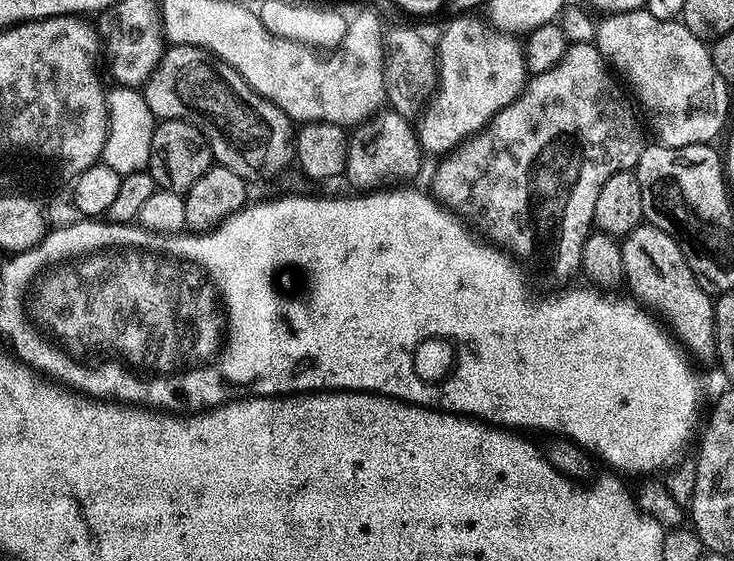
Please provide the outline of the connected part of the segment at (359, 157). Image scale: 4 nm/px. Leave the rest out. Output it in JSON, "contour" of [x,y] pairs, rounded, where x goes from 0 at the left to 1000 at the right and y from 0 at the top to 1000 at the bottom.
{"contour":[[[519,196],[504,214],[486,221],[474,246],[469,314],[485,339],[527,339],[550,332],[572,307],[572,246],[563,216],[533,196]]]}

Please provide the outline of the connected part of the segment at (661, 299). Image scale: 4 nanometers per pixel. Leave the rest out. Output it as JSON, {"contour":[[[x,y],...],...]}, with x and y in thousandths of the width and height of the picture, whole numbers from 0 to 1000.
{"contour":[[[875,396],[849,422],[845,451],[853,513],[862,520],[857,522],[866,540],[902,572],[903,583],[920,601],[925,619],[944,643],[974,643],[973,535],[969,526],[965,529],[966,515],[935,467],[924,431],[918,431],[918,424],[907,417],[907,410],[896,410],[896,403]]]}

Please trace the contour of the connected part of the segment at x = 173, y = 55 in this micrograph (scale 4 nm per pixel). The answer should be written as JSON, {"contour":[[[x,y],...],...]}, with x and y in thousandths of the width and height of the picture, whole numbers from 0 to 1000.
{"contour":[[[237,78],[225,84],[218,116],[210,123],[202,148],[193,157],[199,189],[213,205],[214,216],[255,214],[272,228],[289,269],[290,287],[301,299],[319,303],[334,324],[345,324],[353,314],[368,314],[402,287],[403,246],[399,216],[373,182],[351,168],[338,152],[335,139],[324,132],[282,86],[263,78]]]}

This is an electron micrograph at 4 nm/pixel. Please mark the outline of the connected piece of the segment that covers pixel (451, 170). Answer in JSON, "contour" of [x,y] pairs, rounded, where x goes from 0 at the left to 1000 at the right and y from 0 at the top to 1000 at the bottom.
{"contour":[[[789,75],[790,78],[775,77],[768,100],[752,123],[741,130],[726,134],[714,152],[714,162],[695,189],[689,189],[668,219],[661,223],[654,235],[639,242],[632,255],[623,258],[614,271],[604,280],[605,285],[594,299],[589,314],[589,335],[586,342],[594,357],[610,374],[620,381],[627,392],[636,396],[644,408],[665,406],[663,426],[672,437],[691,446],[704,465],[721,463],[736,485],[753,492],[757,499],[774,499],[783,485],[789,487],[793,478],[793,446],[798,424],[809,406],[809,367],[815,367],[815,346],[820,346],[820,332],[826,332],[826,317],[831,317],[843,307],[860,307],[866,298],[875,267],[880,262],[877,250],[877,228],[866,209],[868,194],[862,180],[850,173],[845,159],[846,144],[837,134],[835,123],[827,107],[823,105],[811,77]]]}

